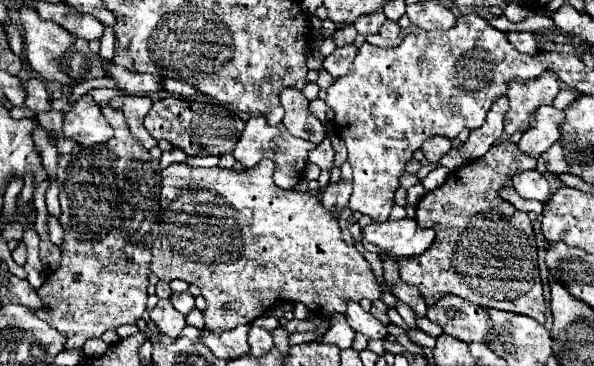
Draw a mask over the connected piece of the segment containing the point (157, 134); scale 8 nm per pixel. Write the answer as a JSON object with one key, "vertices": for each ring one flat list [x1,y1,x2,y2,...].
{"vertices":[[166,97,154,101,152,109,148,111,144,119,144,127,148,133,160,141,166,139,172,143,172,147,182,149,186,155,224,155,234,149,238,143,242,131,244,131,244,121,236,115,232,115,228,109,222,105,214,103,198,103,198,101,186,101,186,99,176,99,176,97]]}

